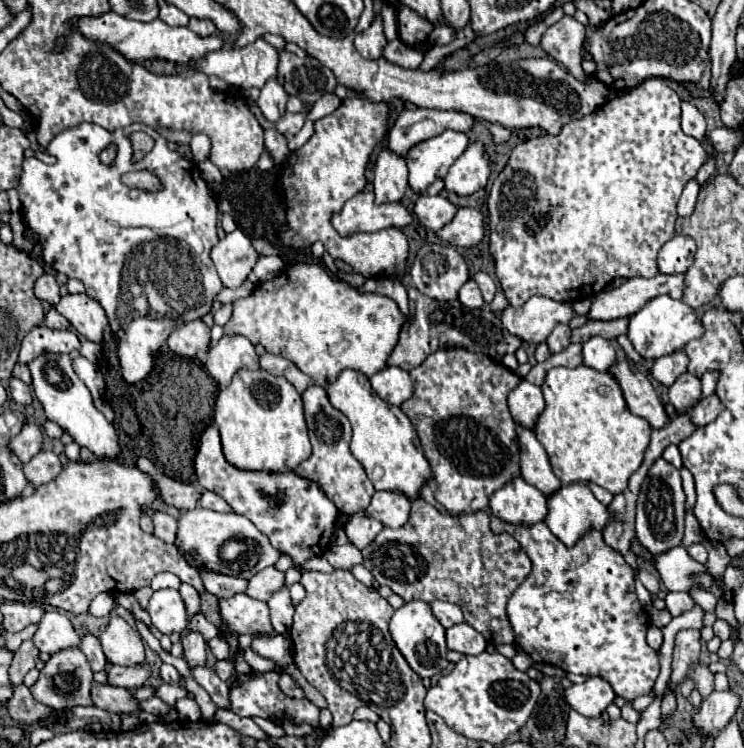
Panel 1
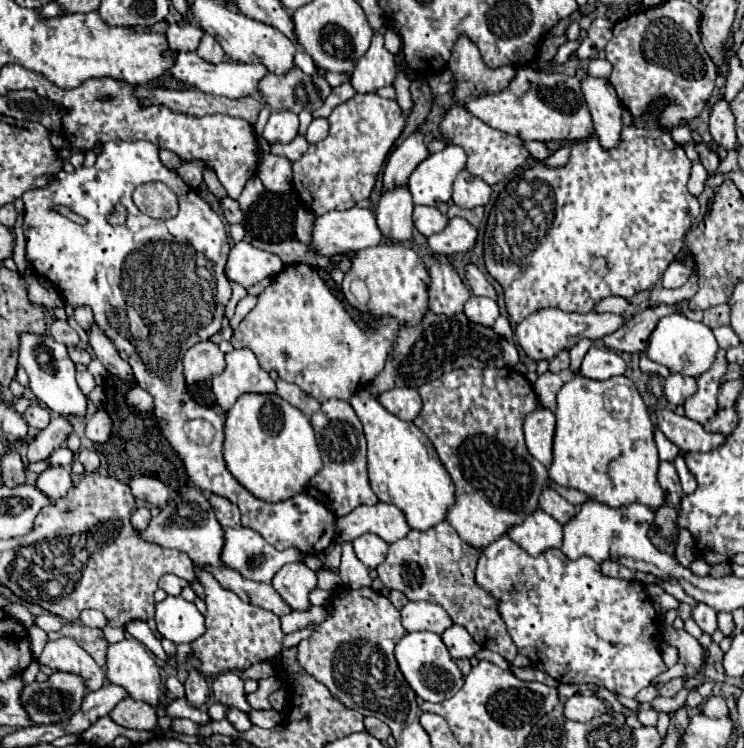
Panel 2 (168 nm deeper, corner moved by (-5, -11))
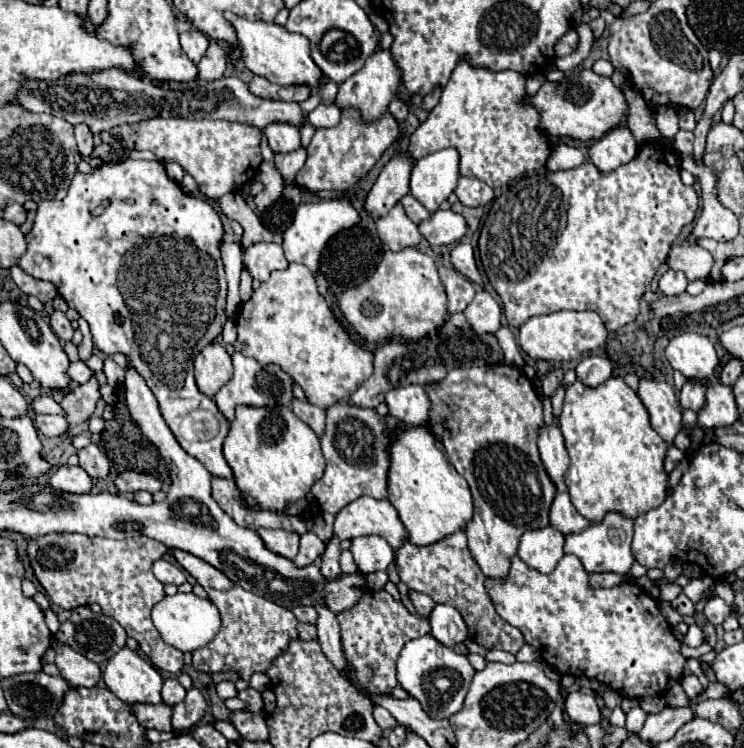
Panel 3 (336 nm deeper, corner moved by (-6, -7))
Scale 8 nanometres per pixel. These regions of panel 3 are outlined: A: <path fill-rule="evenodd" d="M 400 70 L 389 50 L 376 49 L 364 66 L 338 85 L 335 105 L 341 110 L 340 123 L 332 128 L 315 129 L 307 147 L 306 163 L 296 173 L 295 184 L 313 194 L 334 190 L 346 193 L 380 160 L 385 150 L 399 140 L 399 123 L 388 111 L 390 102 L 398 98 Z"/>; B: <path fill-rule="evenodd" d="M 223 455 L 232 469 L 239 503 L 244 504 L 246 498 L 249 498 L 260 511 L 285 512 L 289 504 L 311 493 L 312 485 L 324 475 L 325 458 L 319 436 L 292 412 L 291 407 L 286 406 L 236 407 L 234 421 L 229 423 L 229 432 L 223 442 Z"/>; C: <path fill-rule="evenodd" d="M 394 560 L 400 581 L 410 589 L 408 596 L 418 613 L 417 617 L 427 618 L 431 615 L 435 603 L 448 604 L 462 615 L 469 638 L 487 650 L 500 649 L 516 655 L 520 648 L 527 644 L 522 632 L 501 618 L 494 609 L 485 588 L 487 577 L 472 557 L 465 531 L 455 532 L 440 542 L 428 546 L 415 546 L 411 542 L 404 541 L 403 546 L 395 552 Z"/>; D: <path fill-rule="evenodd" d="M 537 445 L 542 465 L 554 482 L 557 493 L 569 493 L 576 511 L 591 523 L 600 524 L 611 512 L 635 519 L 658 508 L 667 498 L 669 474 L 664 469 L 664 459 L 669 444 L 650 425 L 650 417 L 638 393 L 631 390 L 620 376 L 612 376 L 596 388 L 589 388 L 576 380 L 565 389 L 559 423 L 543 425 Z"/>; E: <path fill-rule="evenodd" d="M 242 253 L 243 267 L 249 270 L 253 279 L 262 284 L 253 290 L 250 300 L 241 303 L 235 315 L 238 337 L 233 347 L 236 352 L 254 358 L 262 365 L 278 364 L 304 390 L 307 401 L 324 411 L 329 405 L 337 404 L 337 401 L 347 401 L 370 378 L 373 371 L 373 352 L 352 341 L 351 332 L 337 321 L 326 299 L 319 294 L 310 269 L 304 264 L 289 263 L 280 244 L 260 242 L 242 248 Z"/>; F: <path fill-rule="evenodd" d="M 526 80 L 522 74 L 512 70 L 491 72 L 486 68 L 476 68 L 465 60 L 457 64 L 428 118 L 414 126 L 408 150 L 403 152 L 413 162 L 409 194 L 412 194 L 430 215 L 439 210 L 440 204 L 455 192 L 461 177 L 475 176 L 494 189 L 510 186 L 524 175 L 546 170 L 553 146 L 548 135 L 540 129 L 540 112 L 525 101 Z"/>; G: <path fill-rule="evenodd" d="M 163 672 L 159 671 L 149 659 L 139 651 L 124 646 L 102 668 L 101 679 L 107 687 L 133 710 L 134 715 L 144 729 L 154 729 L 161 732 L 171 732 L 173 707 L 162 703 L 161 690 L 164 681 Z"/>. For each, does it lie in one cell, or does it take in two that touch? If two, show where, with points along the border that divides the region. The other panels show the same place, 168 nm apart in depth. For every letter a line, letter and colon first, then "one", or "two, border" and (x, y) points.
A: two, border (341, 111), (353, 107), (366, 123), (386, 112)
B: one
C: two, border (410, 589), (426, 593), (435, 602)
D: two, border (558, 424), (563, 436), (564, 447), (568, 454), (568, 466), (563, 478), (567, 491)
E: two, border (289, 263), (283, 269), (275, 270), (267, 279), (261, 282)
F: two, border (413, 163), (429, 153), (445, 147), (453, 147), (458, 154), (458, 172), (460, 177)
G: two, border (161, 703), (140, 702), (130, 706)

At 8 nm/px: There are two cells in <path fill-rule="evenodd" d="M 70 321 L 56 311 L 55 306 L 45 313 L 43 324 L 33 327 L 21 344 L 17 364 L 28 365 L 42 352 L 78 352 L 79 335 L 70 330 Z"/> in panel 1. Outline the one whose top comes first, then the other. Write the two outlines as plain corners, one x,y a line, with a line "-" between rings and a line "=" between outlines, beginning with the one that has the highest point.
55,306
45,313
43,325
52,330
70,330
70,321
56,311
=
46,325
33,327
21,344
17,364
28,365
42,352
78,352
81,348
79,335
71,330
52,330

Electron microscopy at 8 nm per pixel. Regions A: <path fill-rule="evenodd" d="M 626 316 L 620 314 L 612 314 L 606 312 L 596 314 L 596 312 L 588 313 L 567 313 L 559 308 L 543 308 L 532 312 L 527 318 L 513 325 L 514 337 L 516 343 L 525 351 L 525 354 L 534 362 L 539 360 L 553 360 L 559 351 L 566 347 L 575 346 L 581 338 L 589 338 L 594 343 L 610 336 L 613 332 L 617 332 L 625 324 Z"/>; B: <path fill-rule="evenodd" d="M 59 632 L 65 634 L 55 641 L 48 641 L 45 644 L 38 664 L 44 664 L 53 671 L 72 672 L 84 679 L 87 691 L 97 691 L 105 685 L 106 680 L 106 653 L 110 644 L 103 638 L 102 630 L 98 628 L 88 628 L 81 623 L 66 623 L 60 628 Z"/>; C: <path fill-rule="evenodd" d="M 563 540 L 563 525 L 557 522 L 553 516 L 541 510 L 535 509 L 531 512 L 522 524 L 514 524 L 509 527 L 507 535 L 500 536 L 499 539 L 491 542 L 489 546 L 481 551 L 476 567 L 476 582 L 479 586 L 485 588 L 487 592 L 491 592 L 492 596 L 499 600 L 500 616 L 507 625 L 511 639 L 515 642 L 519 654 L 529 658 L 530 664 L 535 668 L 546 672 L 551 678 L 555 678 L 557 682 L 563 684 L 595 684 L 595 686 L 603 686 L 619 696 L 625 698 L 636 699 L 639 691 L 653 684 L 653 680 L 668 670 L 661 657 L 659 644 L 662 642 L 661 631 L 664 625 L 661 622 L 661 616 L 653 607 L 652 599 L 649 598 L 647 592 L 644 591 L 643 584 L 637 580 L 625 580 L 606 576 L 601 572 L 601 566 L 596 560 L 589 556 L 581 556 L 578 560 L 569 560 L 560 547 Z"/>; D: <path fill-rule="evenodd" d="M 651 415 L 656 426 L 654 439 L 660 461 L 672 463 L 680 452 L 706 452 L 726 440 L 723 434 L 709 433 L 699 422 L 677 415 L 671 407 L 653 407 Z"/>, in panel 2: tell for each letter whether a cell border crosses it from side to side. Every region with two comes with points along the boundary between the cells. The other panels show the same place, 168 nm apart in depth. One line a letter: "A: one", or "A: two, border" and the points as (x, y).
A: one
B: two, border (65, 636), (70, 635), (104, 670)
C: two, border (507, 535), (531, 555), (537, 555), (549, 547), (559, 548)
D: two, border (656, 429), (669, 439), (681, 451)

